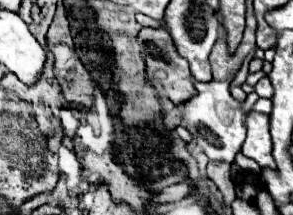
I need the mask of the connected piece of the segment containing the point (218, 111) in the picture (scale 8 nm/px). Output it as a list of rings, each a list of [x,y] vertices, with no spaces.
[[[230,80],[224,82],[194,82],[196,94],[192,98],[188,98],[186,102],[180,104],[182,108],[182,124],[192,132],[194,142],[206,152],[206,156],[210,160],[226,160],[226,162],[234,162],[236,152],[240,150],[244,138],[246,138],[246,128],[244,128],[244,116],[246,110],[252,110],[252,104],[259,99],[258,94],[253,91],[247,95],[247,99],[243,104],[238,104],[228,90]]]

